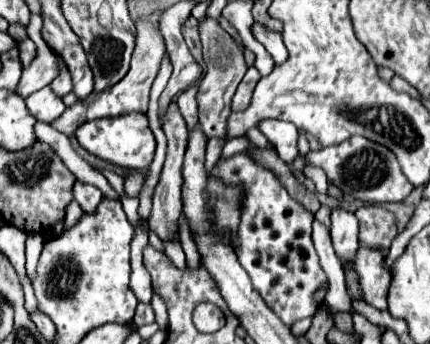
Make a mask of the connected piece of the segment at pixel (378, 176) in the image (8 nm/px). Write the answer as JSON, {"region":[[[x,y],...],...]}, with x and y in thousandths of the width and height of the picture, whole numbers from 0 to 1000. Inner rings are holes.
{"region":[[[837,392],[749,439],[721,439],[712,451],[712,468],[753,491],[758,515],[781,544],[791,544],[800,567],[819,567],[823,578],[837,578],[847,590],[926,590],[944,578],[963,549],[963,538],[953,538],[953,526],[935,503],[916,445],[907,445],[907,433],[898,433],[893,422],[874,422],[870,410]]]}

